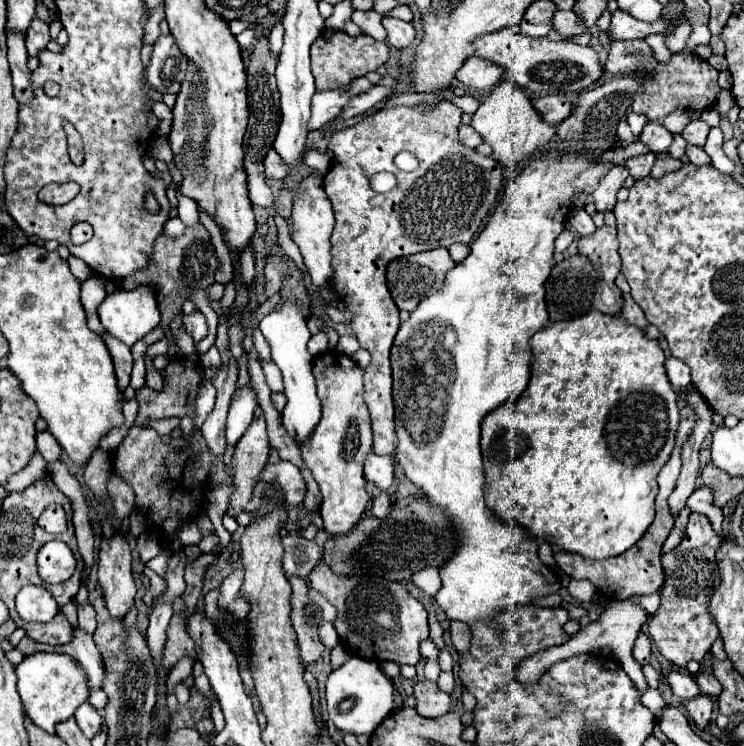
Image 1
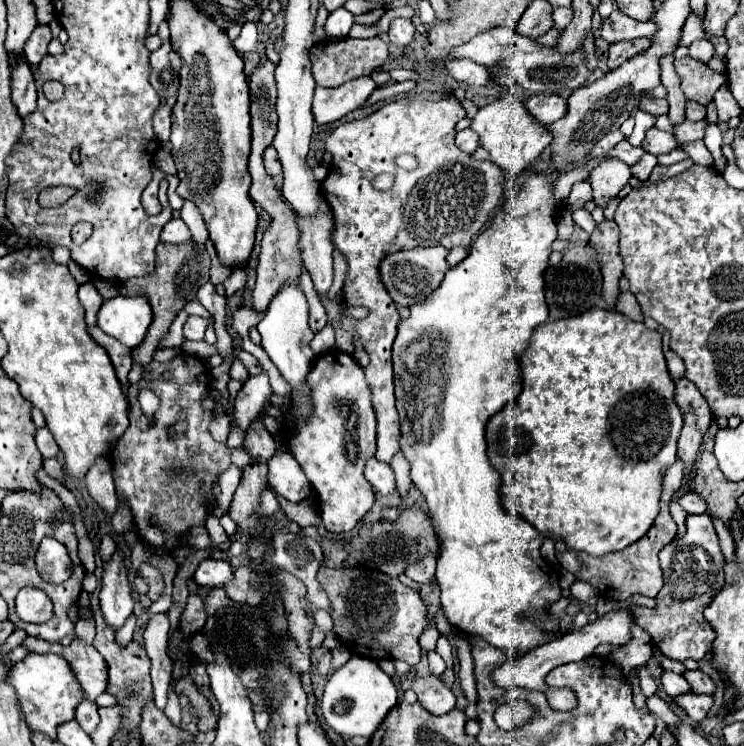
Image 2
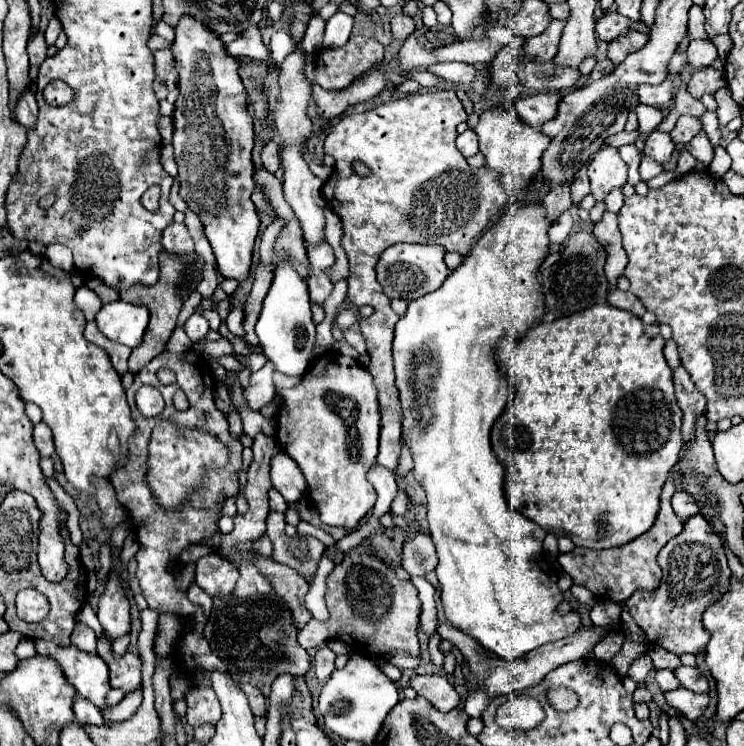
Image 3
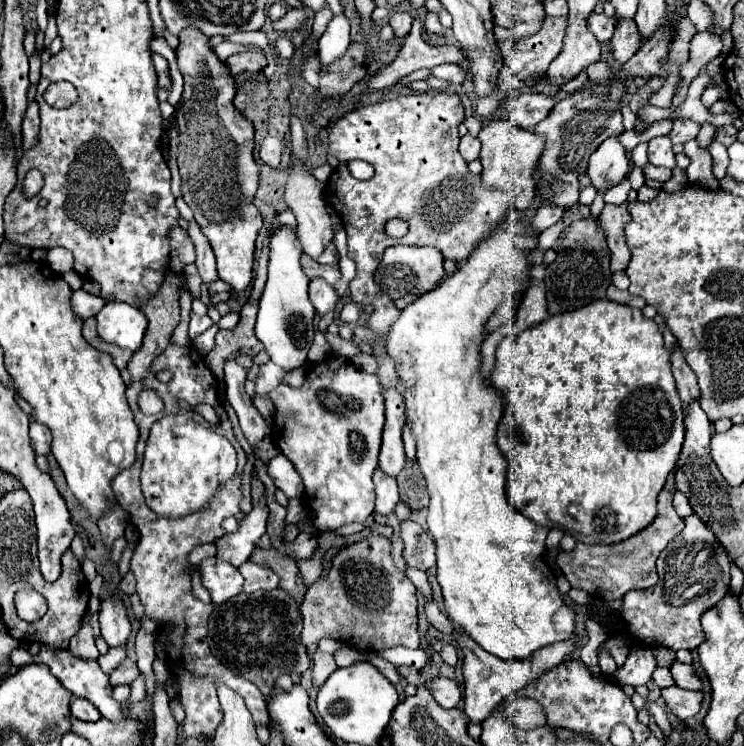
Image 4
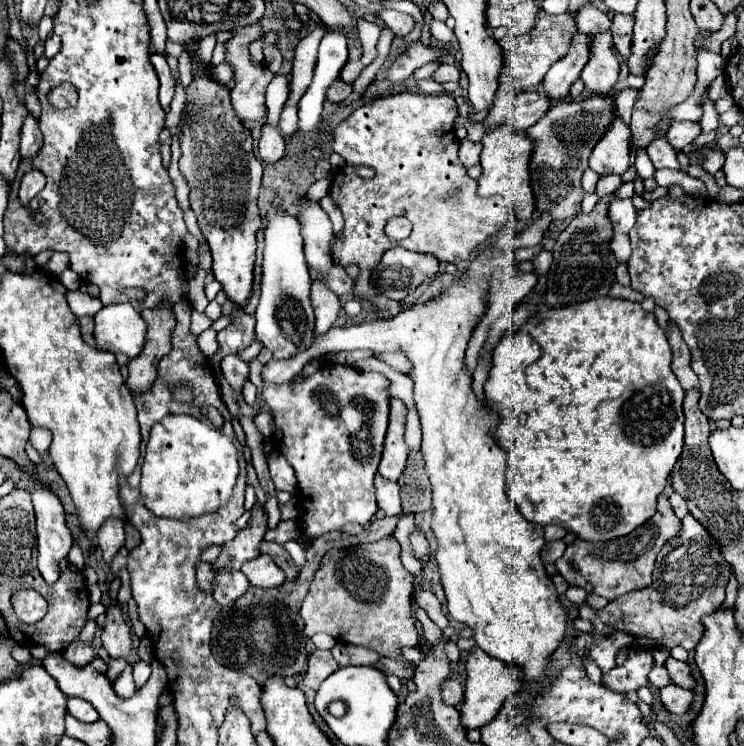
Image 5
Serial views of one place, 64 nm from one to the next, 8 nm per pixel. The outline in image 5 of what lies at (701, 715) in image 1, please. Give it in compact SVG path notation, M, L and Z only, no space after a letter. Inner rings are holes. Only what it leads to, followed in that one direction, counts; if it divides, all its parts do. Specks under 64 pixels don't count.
M668 684L668 686L660 688L660 700L666 706L666 710L670 710L672 714L686 714L692 708L694 692L684 690L676 684Z

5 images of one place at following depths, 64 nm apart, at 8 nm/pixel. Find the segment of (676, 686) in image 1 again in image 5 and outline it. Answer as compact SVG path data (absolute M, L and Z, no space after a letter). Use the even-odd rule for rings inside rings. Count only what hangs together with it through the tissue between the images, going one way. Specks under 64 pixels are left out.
M654 666L650 676L648 676L650 684L654 684L656 688L664 688L664 684L670 684L670 676L668 676L668 670L664 666Z

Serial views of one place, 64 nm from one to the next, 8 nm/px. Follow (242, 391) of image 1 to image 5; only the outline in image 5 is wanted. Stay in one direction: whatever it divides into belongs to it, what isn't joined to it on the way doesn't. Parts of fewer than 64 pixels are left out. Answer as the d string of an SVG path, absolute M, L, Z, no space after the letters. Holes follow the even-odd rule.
M486 246L480 250L472 262L466 266L464 274L446 286L438 296L424 304L414 304L402 310L392 320L374 320L368 324L354 324L348 328L330 328L328 334L316 336L314 346L294 356L292 360L270 360L262 368L264 382L290 382L304 364L318 358L324 352L344 352L370 348L376 352L404 352L412 362L412 372L408 376L414 382L414 406L418 410L422 428L422 458L424 470L432 486L432 532L438 540L436 562L440 572L440 582L448 600L448 614L456 622L466 624L474 632L476 644L490 656L500 658L508 664L524 668L528 682L538 682L544 678L550 666L550 656L566 636L568 614L560 604L558 592L552 578L546 574L540 550L544 548L544 528L528 522L508 500L506 494L506 454L496 444L496 424L498 416L486 402L478 400L472 390L472 376L464 362L466 348L472 338L476 324L486 314L488 292L494 284L498 270L518 270L518 260L512 248L500 250Z

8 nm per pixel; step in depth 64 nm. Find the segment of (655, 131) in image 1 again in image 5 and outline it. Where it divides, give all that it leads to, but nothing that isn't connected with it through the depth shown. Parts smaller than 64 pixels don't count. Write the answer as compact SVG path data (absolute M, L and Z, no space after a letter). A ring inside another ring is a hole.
M664 136L652 140L652 144L648 144L646 150L654 168L680 168L676 160L676 150L670 146L670 142Z

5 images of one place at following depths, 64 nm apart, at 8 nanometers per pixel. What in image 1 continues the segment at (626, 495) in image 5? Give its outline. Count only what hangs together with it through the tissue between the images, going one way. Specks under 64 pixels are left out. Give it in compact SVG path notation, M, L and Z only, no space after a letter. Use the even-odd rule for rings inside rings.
M590 310L588 314L576 318L576 320L562 320L556 324L546 326L544 330L536 332L530 340L530 348L534 354L534 364L532 364L532 376L526 386L526 390L506 402L500 404L494 412L484 416L482 434L480 434L480 448L482 448L482 460L484 460L484 476L486 476L486 494L484 500L488 508L502 520L506 520L512 526L522 526L528 534L548 542L550 546L558 546L566 552L574 552L586 558L594 560L604 560L604 558L614 558L626 552L630 546L634 546L648 526L654 520L654 498L658 492L658 472L660 468L668 462L672 448L674 448L674 438L676 438L676 428L678 428L678 398L676 392L672 390L666 370L664 370L664 352L656 340L650 340L642 330L634 328L628 324L622 316L608 316L598 310ZM610 426L610 428L608 428ZM620 452L620 460L612 454ZM546 536L546 538L544 538Z

